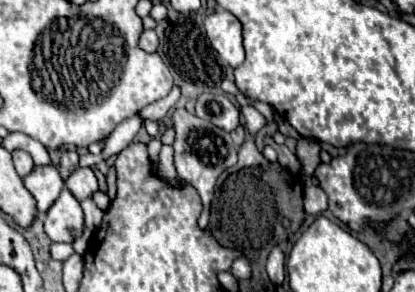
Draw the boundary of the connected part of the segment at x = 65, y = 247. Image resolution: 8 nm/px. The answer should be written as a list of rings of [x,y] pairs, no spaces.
[[[52,244],[50,252],[52,252],[52,258],[64,262],[74,254],[74,248],[72,248],[72,244]]]

